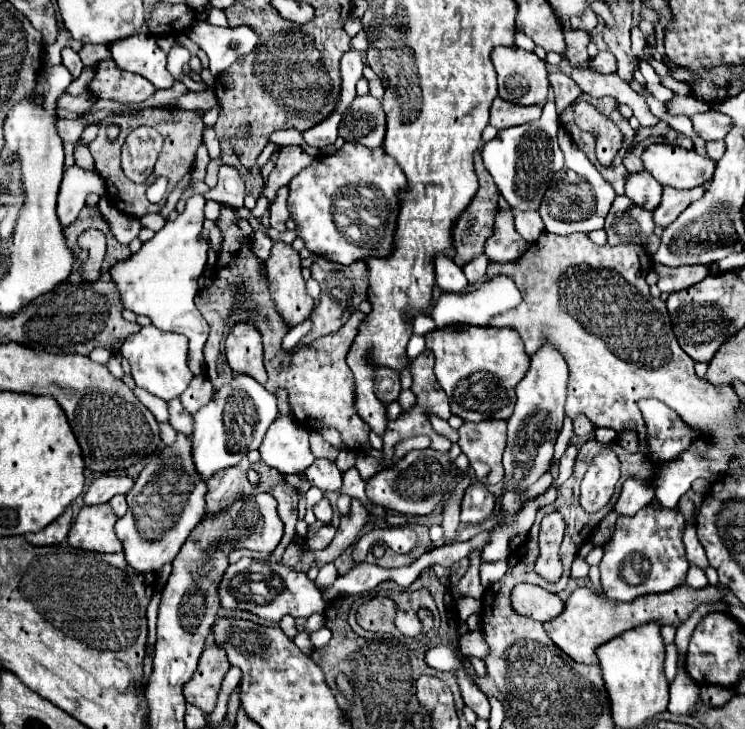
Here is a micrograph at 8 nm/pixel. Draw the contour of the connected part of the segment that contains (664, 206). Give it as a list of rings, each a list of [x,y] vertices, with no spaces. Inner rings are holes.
[[[663,187],[663,199],[661,199],[659,207],[653,211],[655,223],[661,225],[661,227],[671,225],[685,211],[685,207],[689,207],[693,201],[701,199],[703,193],[705,193],[703,187],[695,187],[695,189],[689,189],[689,191]]]

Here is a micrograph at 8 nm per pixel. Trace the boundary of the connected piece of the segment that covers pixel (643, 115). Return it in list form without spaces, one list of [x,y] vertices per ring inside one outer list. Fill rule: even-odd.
[[[583,67],[583,69],[573,69],[571,77],[581,85],[583,93],[587,93],[595,99],[605,97],[605,95],[613,95],[613,97],[617,97],[619,103],[629,105],[633,109],[633,115],[639,117],[639,123],[643,127],[653,127],[657,123],[657,117],[653,117],[645,99],[641,95],[637,95],[629,87],[629,83],[621,81],[615,73],[613,75],[599,75],[597,71]]]

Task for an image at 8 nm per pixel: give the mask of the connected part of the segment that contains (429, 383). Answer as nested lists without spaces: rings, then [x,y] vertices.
[[[423,351],[415,361],[411,361],[411,373],[413,373],[413,387],[411,391],[417,395],[417,405],[425,411],[433,411],[441,419],[449,419],[449,403],[445,391],[439,387],[435,373],[433,373],[435,357],[431,351]]]

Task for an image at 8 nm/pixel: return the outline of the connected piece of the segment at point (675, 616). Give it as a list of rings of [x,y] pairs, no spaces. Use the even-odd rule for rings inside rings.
[[[681,585],[681,587],[675,587],[675,591],[667,591],[667,593],[659,593],[659,595],[643,595],[631,603],[609,601],[609,599],[599,597],[595,591],[589,591],[587,587],[579,587],[565,601],[563,613],[559,617],[543,623],[543,629],[553,639],[553,643],[563,653],[567,653],[571,659],[575,659],[577,663],[585,663],[585,665],[597,665],[599,659],[595,655],[595,649],[603,643],[611,641],[613,637],[621,635],[623,631],[633,629],[643,623],[649,623],[649,621],[661,621],[661,625],[675,625],[677,627],[679,623],[687,621],[689,615],[701,603],[715,603],[719,599],[725,601],[723,593],[713,585],[699,589],[699,591],[693,591],[687,585]]]

